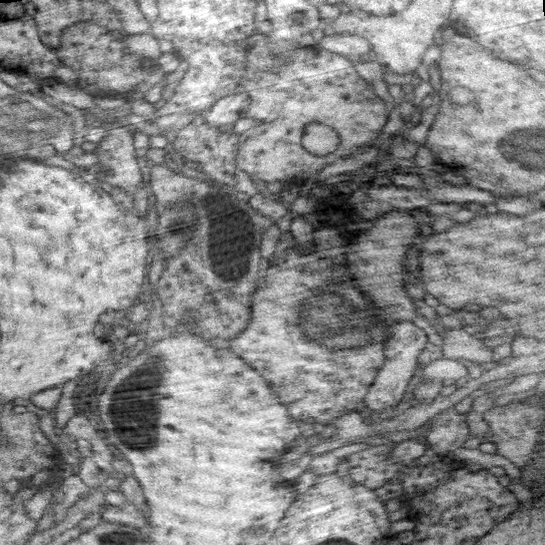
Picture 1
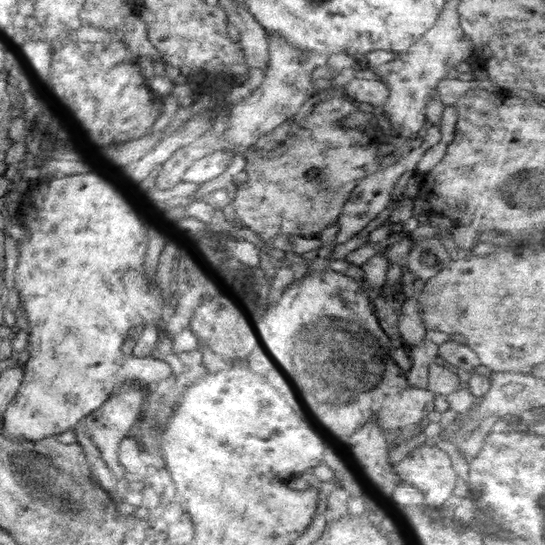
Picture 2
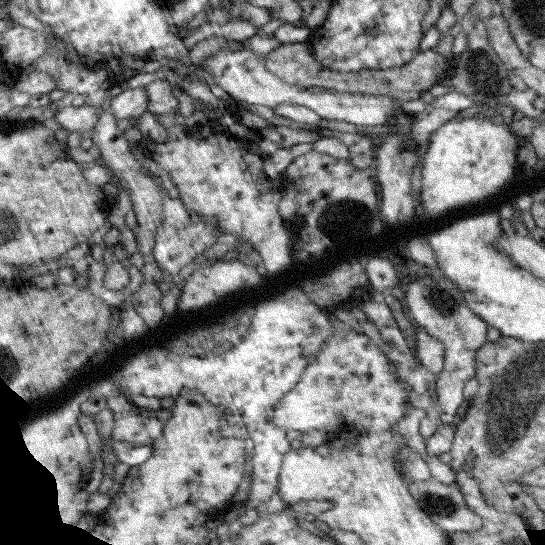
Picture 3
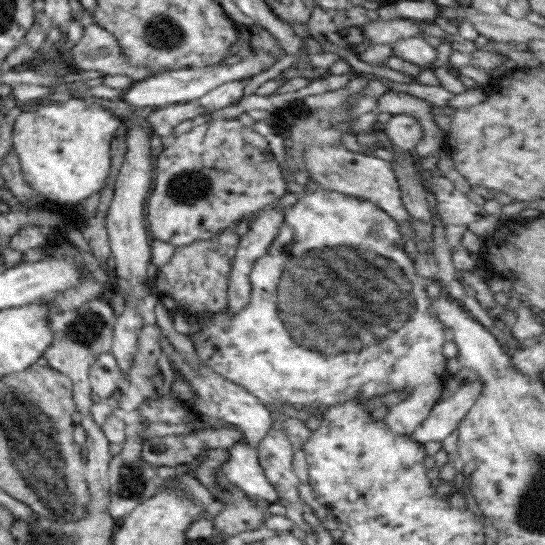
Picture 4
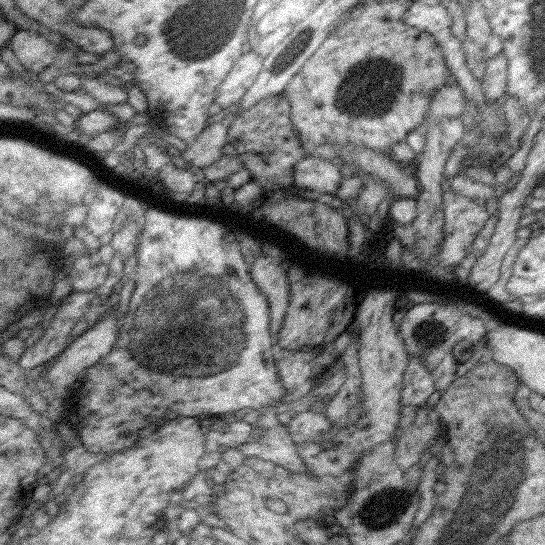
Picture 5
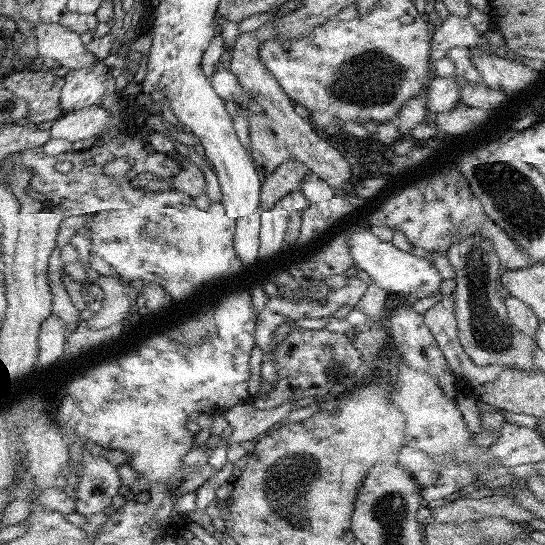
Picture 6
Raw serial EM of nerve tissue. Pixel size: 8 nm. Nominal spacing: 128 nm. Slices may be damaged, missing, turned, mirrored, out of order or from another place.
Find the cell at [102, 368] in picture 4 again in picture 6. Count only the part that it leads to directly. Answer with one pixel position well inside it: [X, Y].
[410, 336]

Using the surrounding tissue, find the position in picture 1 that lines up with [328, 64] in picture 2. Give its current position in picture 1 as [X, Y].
[322, 24]

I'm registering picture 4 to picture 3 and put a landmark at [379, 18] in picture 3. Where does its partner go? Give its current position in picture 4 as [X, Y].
[157, 6]

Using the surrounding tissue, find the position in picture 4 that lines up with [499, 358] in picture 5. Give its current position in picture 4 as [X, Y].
[21, 360]

